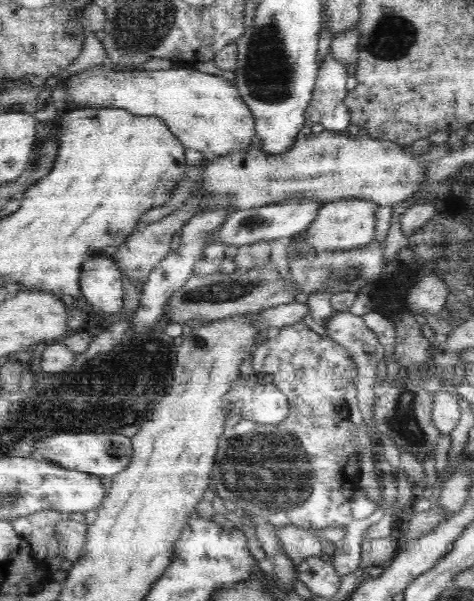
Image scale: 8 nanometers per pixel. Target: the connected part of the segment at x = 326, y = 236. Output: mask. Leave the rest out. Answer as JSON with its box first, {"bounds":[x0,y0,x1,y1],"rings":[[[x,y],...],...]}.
{"bounds":[301,199,377,254],"rings":[[[340,199],[324,203],[308,229],[303,231],[301,254],[306,252],[334,252],[334,250],[348,250],[370,244],[375,238],[375,224],[377,223],[377,206],[369,200]]]}

